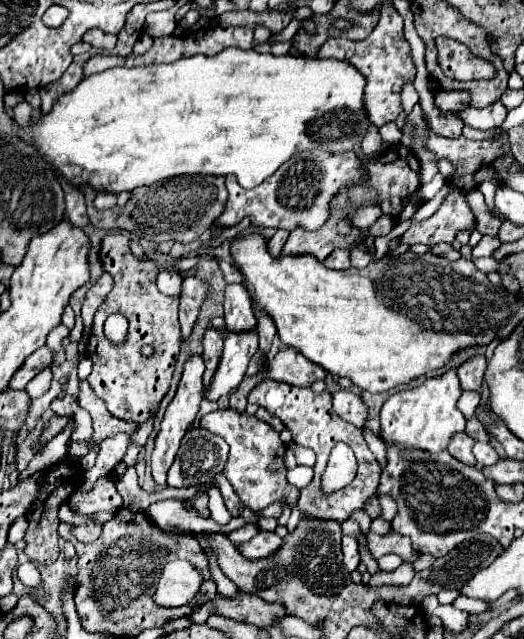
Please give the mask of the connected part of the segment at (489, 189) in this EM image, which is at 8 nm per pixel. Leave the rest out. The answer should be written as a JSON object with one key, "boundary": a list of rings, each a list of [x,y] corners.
{"boundary":[[[485,181],[483,182],[478,189],[482,192],[484,195],[486,204],[488,205],[490,211],[494,214],[498,214],[495,209],[495,202],[494,202],[494,196],[497,189],[497,184],[493,181]]]}

